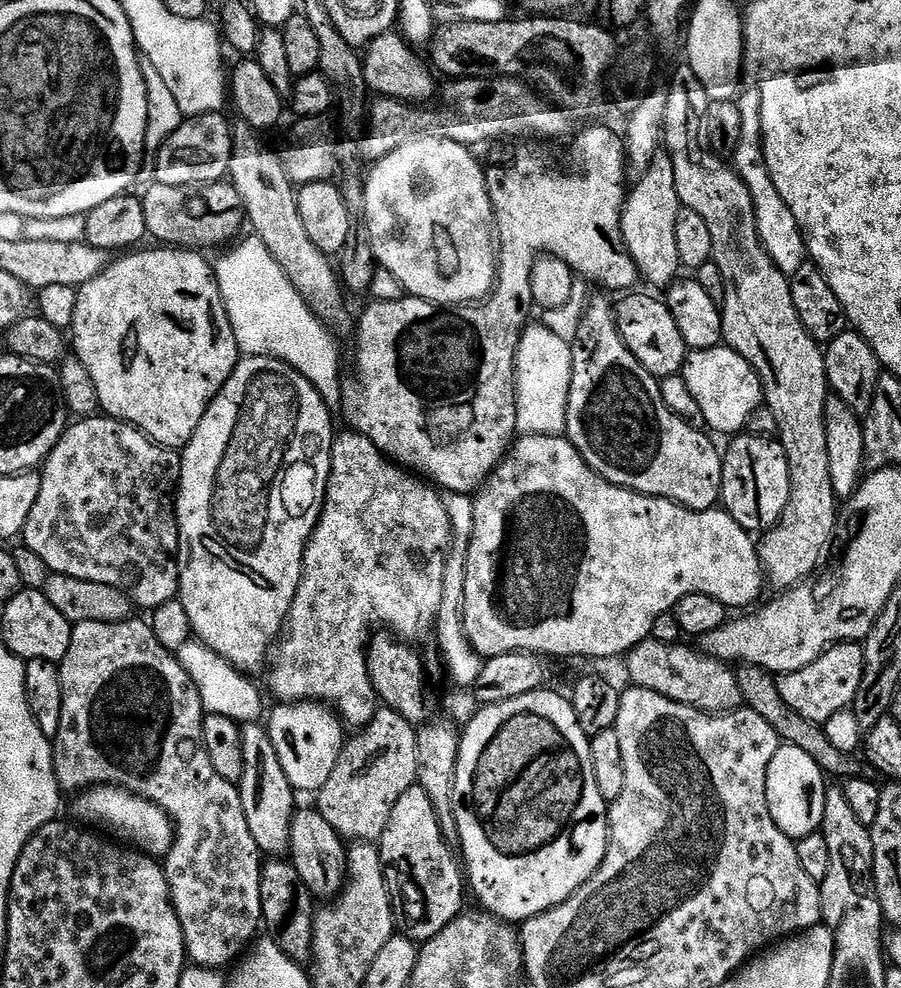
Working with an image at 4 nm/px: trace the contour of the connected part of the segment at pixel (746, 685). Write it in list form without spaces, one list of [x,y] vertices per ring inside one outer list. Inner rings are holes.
[[[753,664],[737,667],[735,673],[738,686],[741,687],[743,703],[751,711],[756,712],[762,718],[766,718],[766,722],[770,722],[770,726],[774,726],[774,730],[780,735],[783,743],[798,746],[798,750],[806,750],[806,754],[810,754],[810,758],[814,758],[814,762],[818,762],[818,766],[829,777],[844,776],[843,778],[851,778],[860,776],[863,780],[877,779],[878,773],[871,763],[865,762],[863,759],[860,761],[859,755],[838,750],[838,746],[834,746],[834,742],[830,742],[830,738],[826,738],[821,725],[814,723],[813,720],[802,718],[802,714],[798,714],[794,710],[790,710],[790,706],[786,706],[786,702],[776,685],[777,677],[773,673]]]

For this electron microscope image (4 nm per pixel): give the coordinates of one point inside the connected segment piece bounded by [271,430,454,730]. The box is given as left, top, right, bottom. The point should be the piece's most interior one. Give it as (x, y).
(376, 556)

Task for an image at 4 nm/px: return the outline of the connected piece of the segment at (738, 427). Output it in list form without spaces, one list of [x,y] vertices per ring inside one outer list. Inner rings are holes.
[[[727,346],[697,348],[689,351],[682,375],[690,394],[694,396],[694,401],[701,407],[705,425],[713,433],[743,433],[748,427],[748,419],[752,417],[754,410],[758,410],[765,403],[764,387],[760,376],[750,366],[750,362],[742,358],[742,354]]]

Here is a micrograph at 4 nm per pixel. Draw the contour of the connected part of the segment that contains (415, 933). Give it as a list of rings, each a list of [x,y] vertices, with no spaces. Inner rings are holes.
[[[414,786],[406,790],[402,798],[398,798],[384,831],[382,844],[387,859],[396,863],[397,874],[408,876],[408,884],[412,887],[412,916],[416,921],[410,929],[411,935],[420,942],[431,940],[437,930],[445,928],[465,911],[466,872],[453,845],[440,829],[436,807],[424,788]]]

